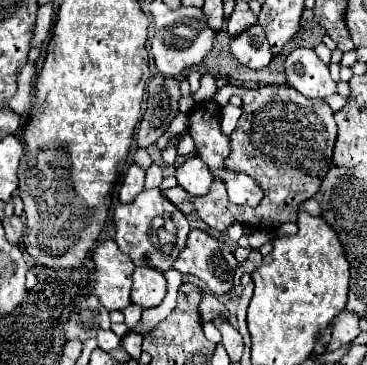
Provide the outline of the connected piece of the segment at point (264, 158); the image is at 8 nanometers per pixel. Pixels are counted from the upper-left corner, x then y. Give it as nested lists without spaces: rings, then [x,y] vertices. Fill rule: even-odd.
[[[223,86],[215,94],[217,98],[231,98],[233,94],[243,98],[243,114],[237,128],[231,134],[231,156],[227,158],[227,168],[249,174],[265,192],[265,198],[257,208],[231,204],[227,190],[221,180],[213,180],[207,196],[193,198],[181,186],[163,190],[163,196],[179,208],[183,214],[197,212],[199,218],[221,234],[237,220],[257,230],[275,230],[285,222],[297,222],[299,206],[313,198],[327,174],[333,158],[333,146],[337,140],[337,124],[333,112],[325,100],[305,98],[295,88],[281,86],[261,86],[255,90],[239,86]],[[307,172],[317,172],[311,176]]]

